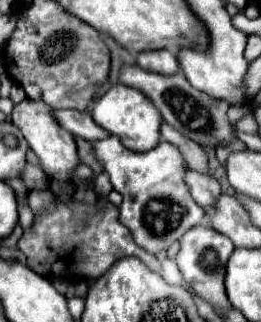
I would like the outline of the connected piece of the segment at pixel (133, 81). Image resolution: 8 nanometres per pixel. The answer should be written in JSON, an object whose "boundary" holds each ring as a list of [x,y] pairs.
{"boundary":[[[123,64],[119,70],[119,82],[129,88],[141,90],[155,104],[155,108],[165,118],[165,122],[169,122],[181,134],[185,134],[187,138],[193,138],[199,144],[207,144],[209,148],[215,148],[217,144],[229,142],[235,136],[233,126],[227,120],[229,102],[211,98],[211,96],[195,90],[181,72],[177,72],[173,76],[163,76],[163,74],[153,74],[151,70],[143,70],[137,64]]]}

